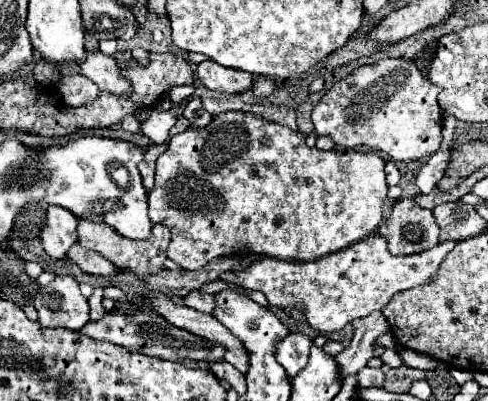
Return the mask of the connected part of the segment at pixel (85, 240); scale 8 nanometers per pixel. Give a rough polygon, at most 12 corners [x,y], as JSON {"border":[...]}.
{"border":[[79,221],[79,245],[147,281],[165,269],[169,227],[149,239],[119,235],[105,223]]}

